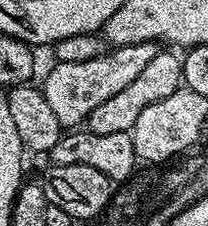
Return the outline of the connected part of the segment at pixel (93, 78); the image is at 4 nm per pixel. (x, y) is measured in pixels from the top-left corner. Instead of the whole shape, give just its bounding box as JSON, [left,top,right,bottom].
[43,41,158,127]

